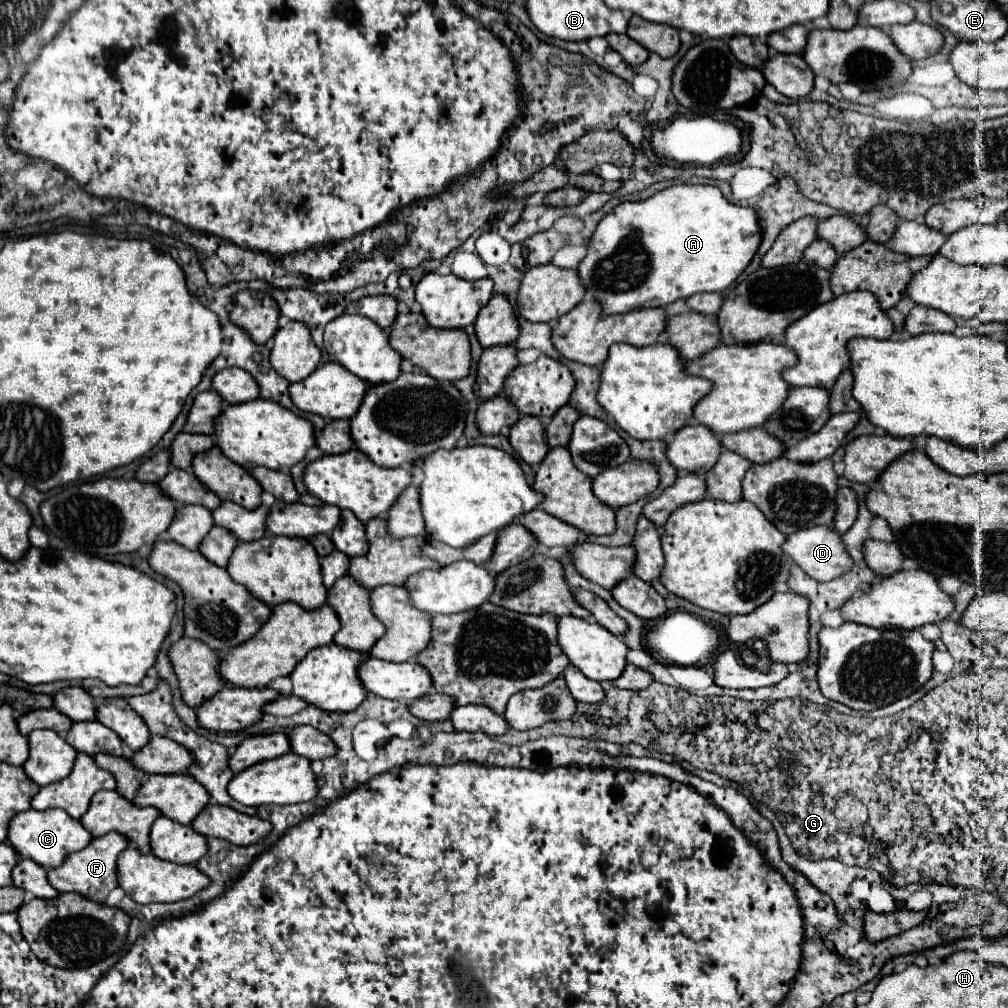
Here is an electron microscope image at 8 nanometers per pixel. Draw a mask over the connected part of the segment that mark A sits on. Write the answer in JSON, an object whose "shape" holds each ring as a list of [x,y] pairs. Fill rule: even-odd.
{"shape":[[[673,185],[673,187],[667,187],[667,189],[651,195],[645,201],[625,201],[625,203],[617,205],[609,215],[605,215],[601,219],[601,223],[597,225],[597,231],[593,233],[593,237],[589,241],[587,257],[581,261],[577,271],[579,271],[579,277],[585,285],[585,289],[587,289],[587,295],[597,299],[603,305],[605,315],[629,313],[629,311],[635,311],[635,309],[643,309],[643,307],[665,307],[667,303],[673,303],[677,299],[687,299],[687,297],[701,293],[701,291],[723,291],[723,289],[727,289],[747,269],[747,265],[755,257],[761,241],[763,241],[761,219],[759,219],[757,211],[753,207],[741,207],[741,205],[731,203],[729,199],[723,197],[721,189],[713,187],[713,185]]]}

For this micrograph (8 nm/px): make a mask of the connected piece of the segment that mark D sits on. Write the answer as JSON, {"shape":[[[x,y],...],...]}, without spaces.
{"shape":[[[831,525],[811,527],[805,531],[797,531],[795,535],[789,535],[785,541],[785,553],[789,553],[789,557],[813,579],[831,581],[853,569],[853,557],[847,553],[841,535]]]}

